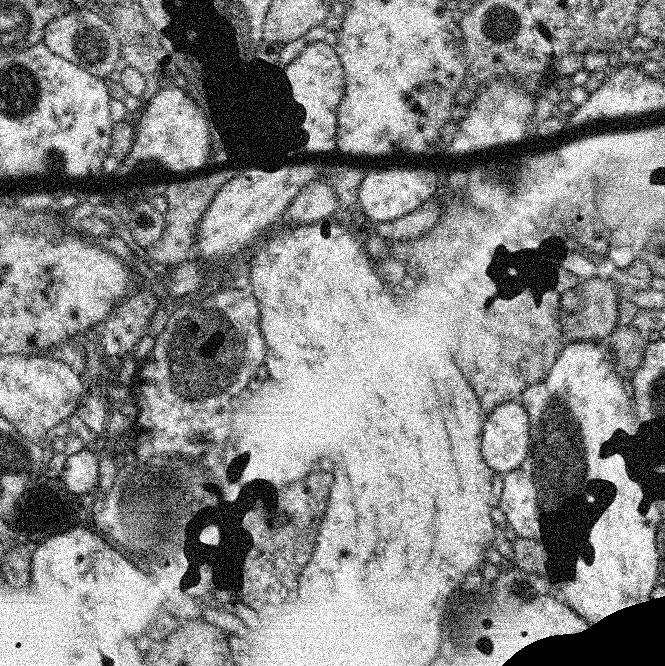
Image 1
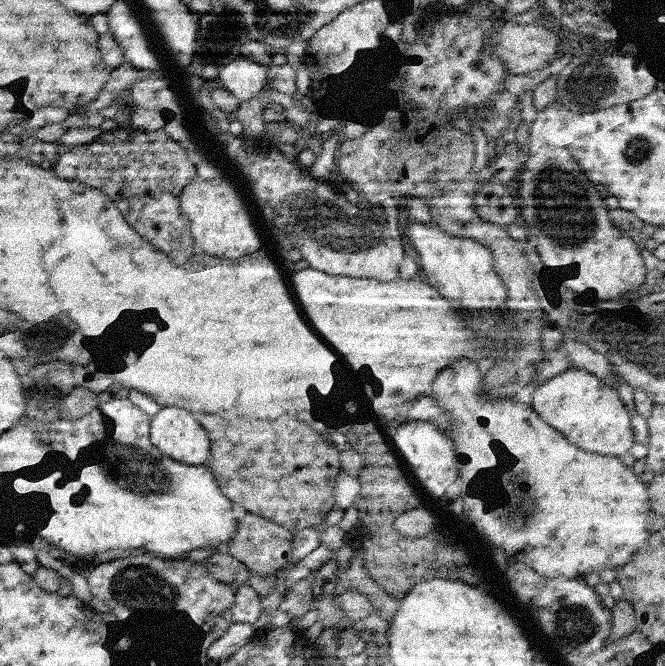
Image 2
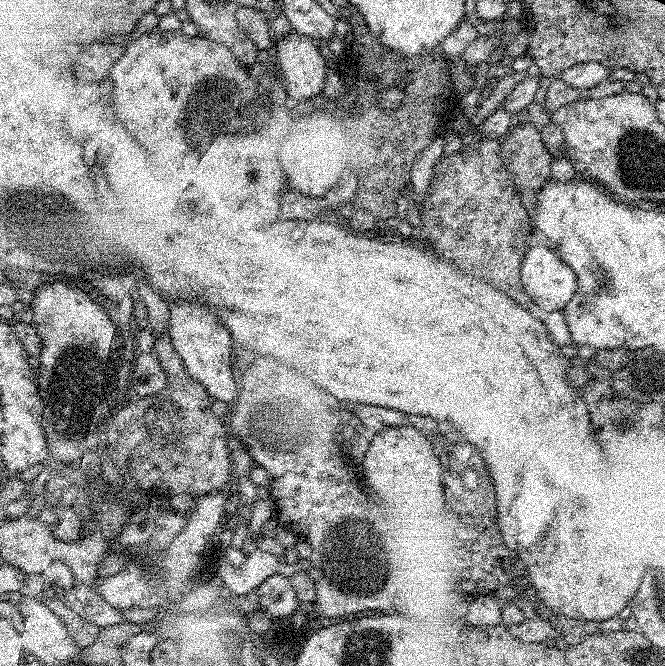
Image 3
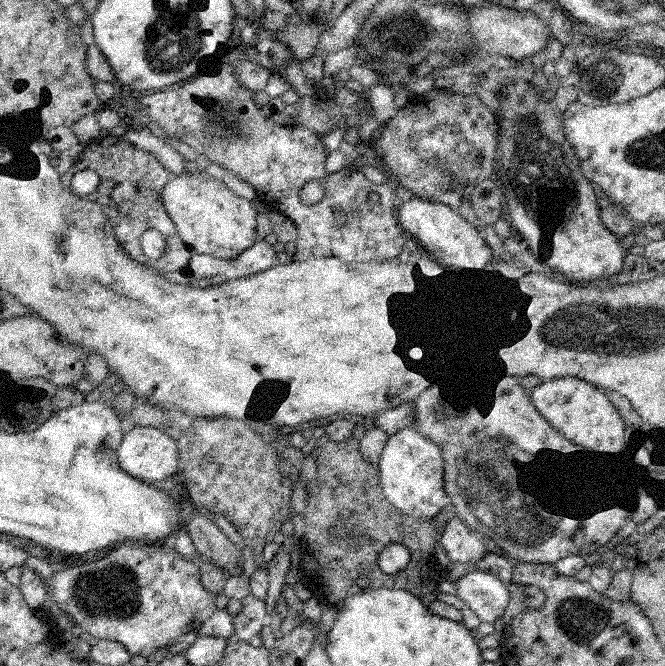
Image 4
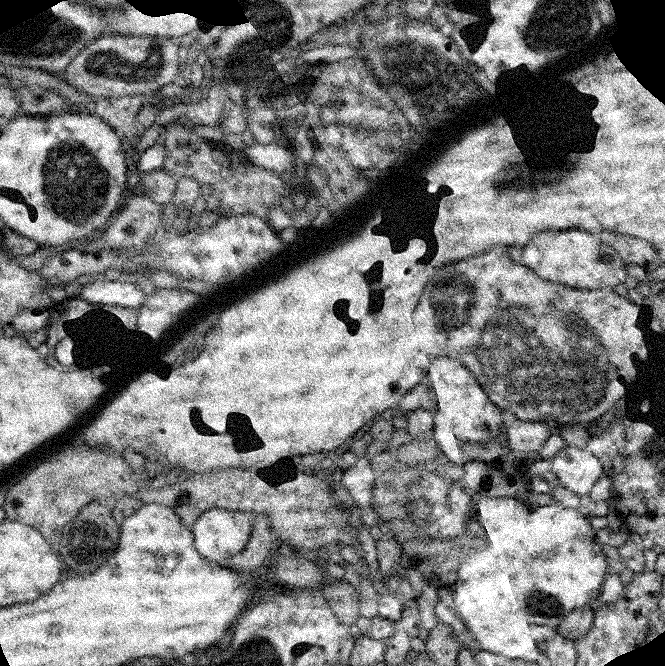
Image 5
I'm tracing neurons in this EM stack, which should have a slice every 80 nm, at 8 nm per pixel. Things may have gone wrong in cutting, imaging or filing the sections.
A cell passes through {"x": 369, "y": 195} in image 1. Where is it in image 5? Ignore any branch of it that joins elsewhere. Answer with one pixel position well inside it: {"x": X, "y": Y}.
{"x": 451, "y": 397}

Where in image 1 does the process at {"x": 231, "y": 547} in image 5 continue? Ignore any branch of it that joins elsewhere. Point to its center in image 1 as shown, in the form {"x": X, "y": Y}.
{"x": 505, "y": 439}

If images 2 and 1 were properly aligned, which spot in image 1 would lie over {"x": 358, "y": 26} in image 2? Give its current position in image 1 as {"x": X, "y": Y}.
{"x": 1, "y": 391}

